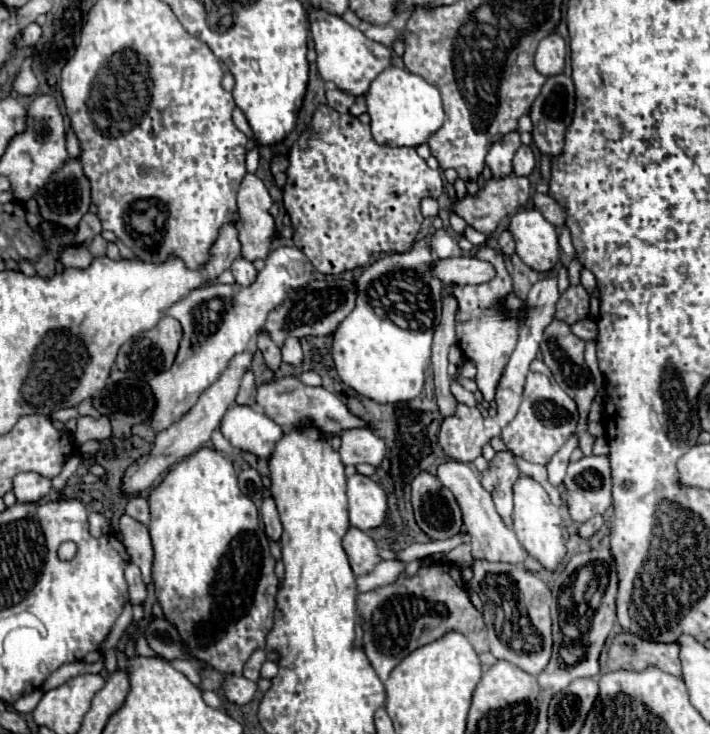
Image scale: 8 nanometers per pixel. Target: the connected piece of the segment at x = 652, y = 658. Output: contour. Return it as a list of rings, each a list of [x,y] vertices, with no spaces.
[[[621,632],[607,656],[609,670],[631,670],[643,672],[653,666],[667,674],[681,678],[681,662],[679,662],[679,644],[653,644],[641,640],[639,636]]]

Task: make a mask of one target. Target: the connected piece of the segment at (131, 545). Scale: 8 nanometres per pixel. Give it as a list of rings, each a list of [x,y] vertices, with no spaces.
[[[123,514],[119,520],[119,530],[123,536],[123,544],[133,564],[137,564],[143,572],[143,582],[151,584],[151,564],[153,564],[153,546],[149,530],[143,524],[137,524],[131,516]]]

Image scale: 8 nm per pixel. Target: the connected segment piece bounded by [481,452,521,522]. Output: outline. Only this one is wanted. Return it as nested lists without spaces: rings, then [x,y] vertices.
[[[497,452],[495,458],[489,462],[487,470],[481,474],[481,484],[487,492],[491,492],[497,512],[503,516],[503,520],[509,522],[509,512],[513,504],[513,492],[511,486],[521,476],[513,452]]]

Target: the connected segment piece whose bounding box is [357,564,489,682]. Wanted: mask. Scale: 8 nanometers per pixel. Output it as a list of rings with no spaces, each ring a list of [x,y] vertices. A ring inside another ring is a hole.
[[[455,564],[421,566],[413,578],[401,574],[393,584],[359,594],[357,606],[361,616],[365,618],[363,648],[377,676],[381,676],[383,682],[389,678],[391,670],[405,656],[409,656],[409,652],[439,640],[443,634],[451,630],[461,632],[473,644],[477,654],[489,652],[483,616],[479,610],[475,614],[475,606],[469,600],[465,582]],[[459,598],[461,598],[461,606],[459,606]],[[409,636],[411,636],[411,646],[409,646]]]

